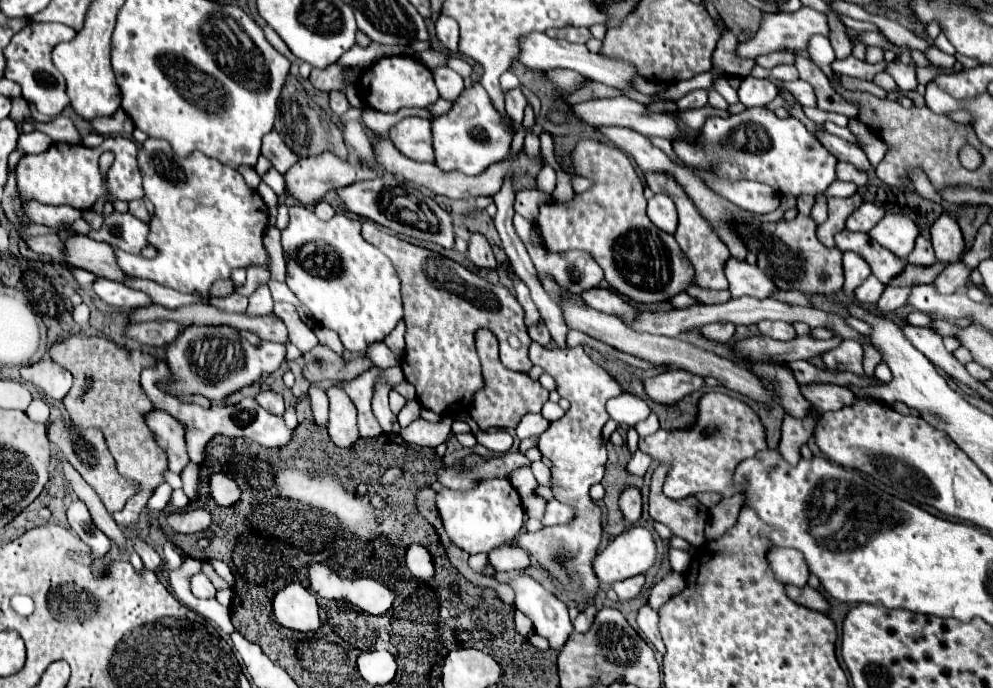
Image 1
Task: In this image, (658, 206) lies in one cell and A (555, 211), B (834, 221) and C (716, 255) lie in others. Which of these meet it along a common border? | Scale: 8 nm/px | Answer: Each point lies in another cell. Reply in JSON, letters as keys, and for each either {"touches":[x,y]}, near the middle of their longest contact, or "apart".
{"A":{"touches":[653,222]},"B":"apart","C":{"touches":[674,203]}}

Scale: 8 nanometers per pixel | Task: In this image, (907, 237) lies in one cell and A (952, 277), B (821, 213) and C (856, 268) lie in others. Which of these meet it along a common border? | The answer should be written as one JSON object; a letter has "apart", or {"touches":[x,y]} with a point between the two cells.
{"A":"apart","B":"apart","C":"apart"}

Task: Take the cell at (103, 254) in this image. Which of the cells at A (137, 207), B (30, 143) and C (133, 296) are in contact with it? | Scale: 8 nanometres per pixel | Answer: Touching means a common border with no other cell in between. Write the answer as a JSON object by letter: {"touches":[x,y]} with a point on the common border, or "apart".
{"A":"apart","B":"apart","C":{"touches":[111,280]}}

